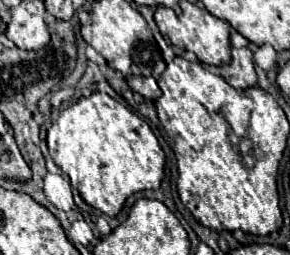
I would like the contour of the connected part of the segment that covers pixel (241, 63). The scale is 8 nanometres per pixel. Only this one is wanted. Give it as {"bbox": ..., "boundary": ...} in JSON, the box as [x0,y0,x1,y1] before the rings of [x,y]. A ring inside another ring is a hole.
{"bbox":[221,47,257,89],"boundary":[[[247,47],[231,51],[233,59],[229,65],[221,67],[221,77],[233,85],[235,89],[247,89],[257,85],[257,73],[255,73],[255,63],[253,63],[253,53]]]}

